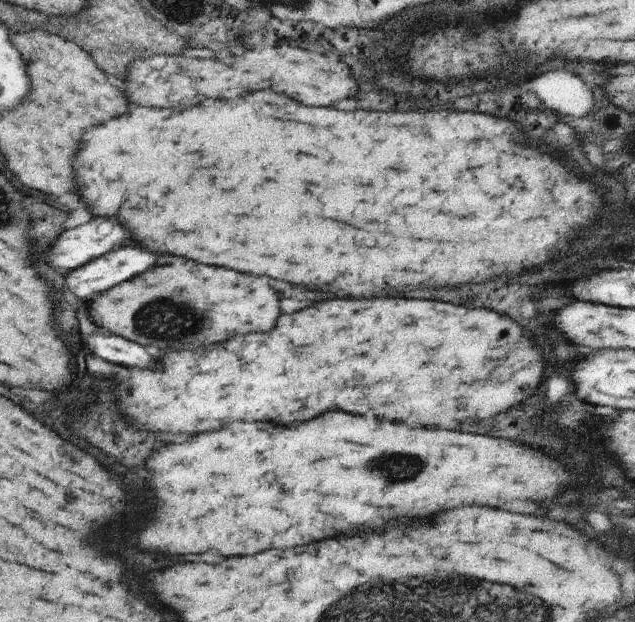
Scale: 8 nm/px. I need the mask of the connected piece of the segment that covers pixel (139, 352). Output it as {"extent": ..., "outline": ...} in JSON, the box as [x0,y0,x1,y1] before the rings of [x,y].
{"extent":[86,332,160,370],"outline":[[[96,332],[86,338],[86,346],[90,352],[94,352],[96,356],[100,356],[112,364],[120,364],[120,366],[128,366],[128,368],[150,368],[150,370],[160,368],[160,360],[154,358],[152,354],[148,354],[142,346],[128,342],[124,338],[112,336],[112,334],[104,336],[104,334]]]}

